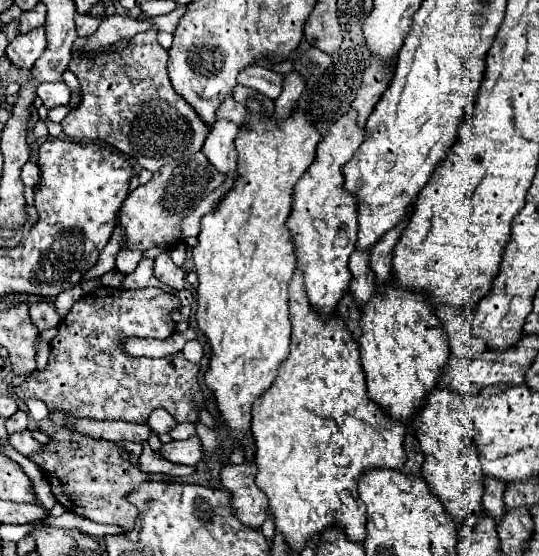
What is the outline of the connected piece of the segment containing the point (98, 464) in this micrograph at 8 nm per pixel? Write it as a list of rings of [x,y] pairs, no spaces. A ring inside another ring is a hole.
[[[44,420],[36,422],[38,430],[50,436],[52,442],[44,446],[40,454],[34,454],[30,460],[38,464],[44,472],[44,478],[50,482],[50,490],[54,498],[70,512],[84,516],[94,522],[102,524],[118,524],[126,530],[134,528],[138,508],[126,500],[126,494],[134,492],[142,482],[146,480],[158,480],[168,482],[168,474],[148,474],[138,468],[138,464],[132,464],[130,460],[122,458],[126,452],[116,442],[104,442],[88,438],[86,434],[76,434],[72,428],[44,428]],[[70,442],[80,442],[80,448],[74,450]]]

